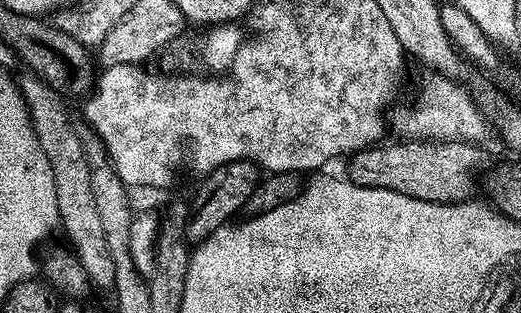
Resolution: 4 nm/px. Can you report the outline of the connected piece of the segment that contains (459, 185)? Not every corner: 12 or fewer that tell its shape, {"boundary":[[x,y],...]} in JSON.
{"boundary":[[401,142],[348,157],[352,184],[468,201],[476,143]]}

